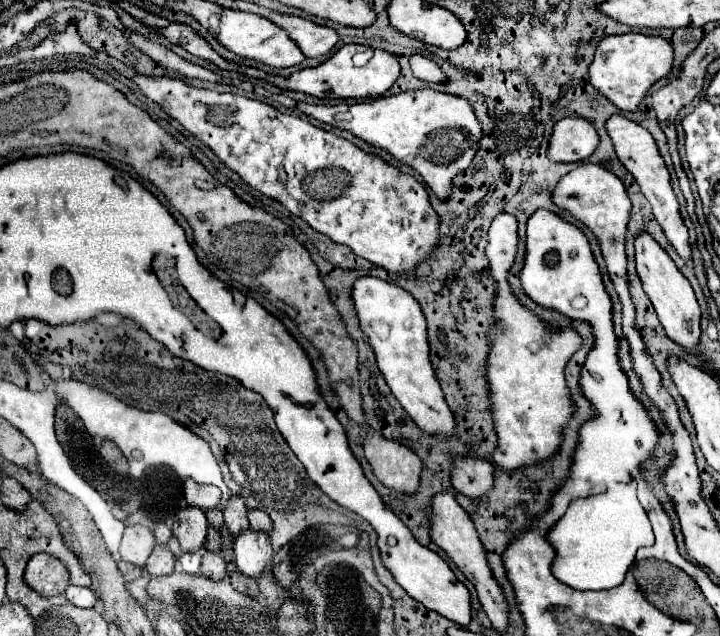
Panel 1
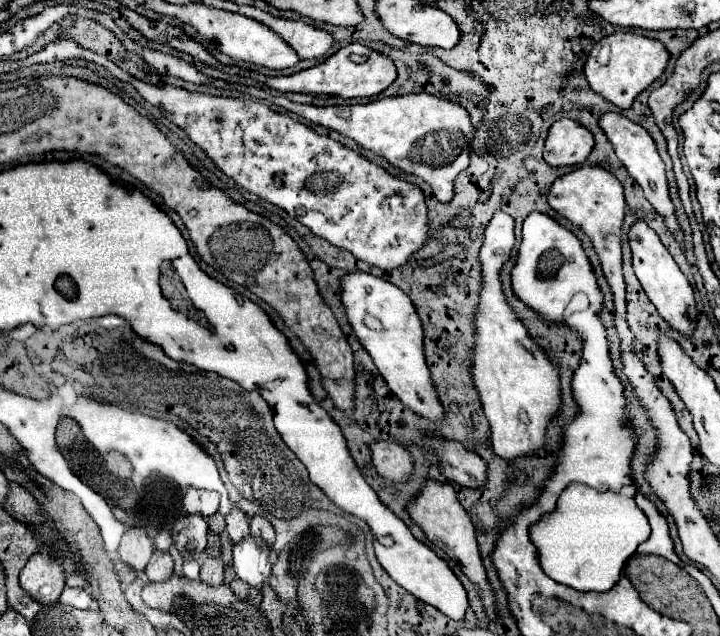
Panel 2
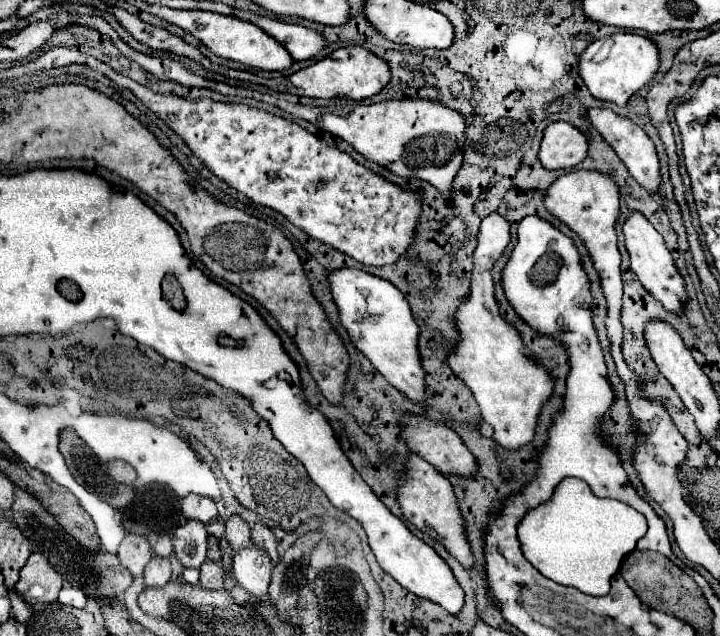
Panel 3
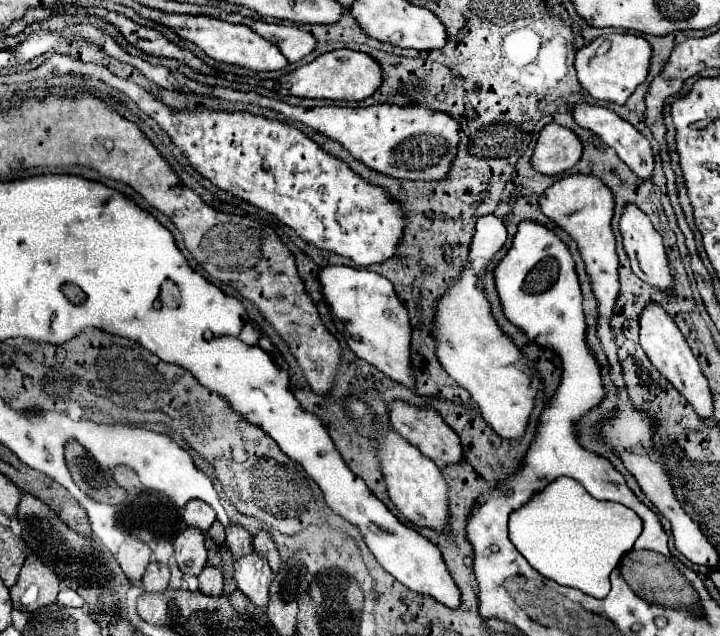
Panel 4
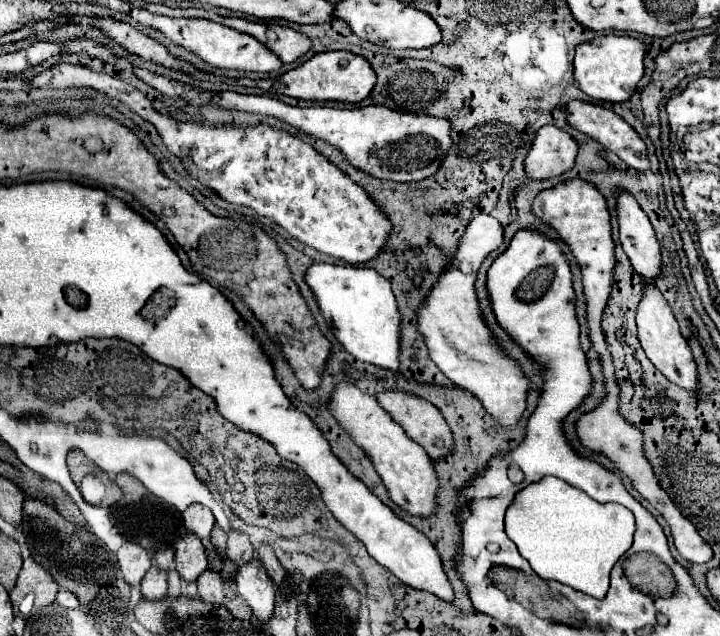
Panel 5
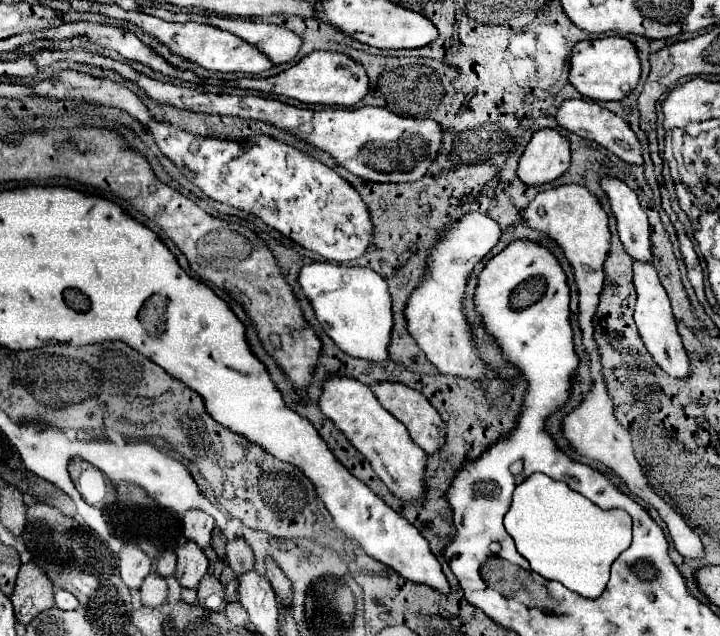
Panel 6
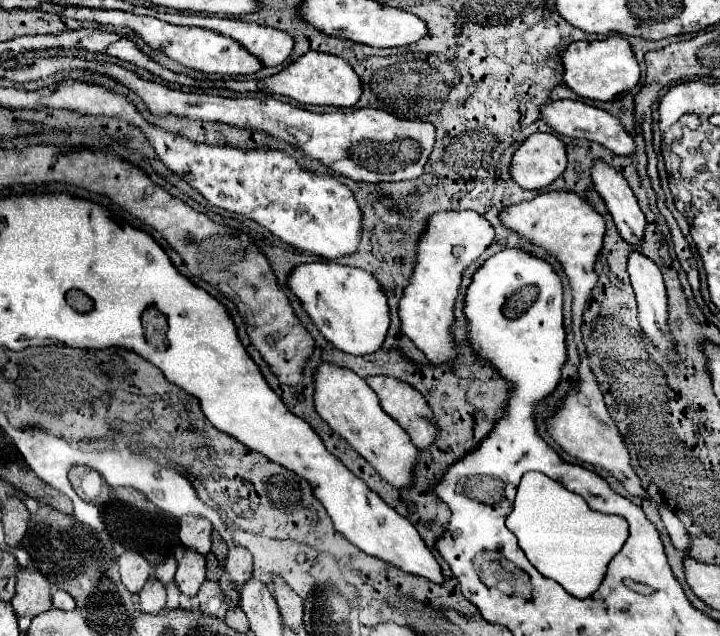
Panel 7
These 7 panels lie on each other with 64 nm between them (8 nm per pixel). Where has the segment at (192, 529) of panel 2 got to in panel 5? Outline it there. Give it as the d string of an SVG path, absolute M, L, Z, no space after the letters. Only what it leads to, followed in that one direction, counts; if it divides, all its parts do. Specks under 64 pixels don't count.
M186 534L176 544L176 570L186 582L194 582L206 568L206 552L202 540L196 534Z

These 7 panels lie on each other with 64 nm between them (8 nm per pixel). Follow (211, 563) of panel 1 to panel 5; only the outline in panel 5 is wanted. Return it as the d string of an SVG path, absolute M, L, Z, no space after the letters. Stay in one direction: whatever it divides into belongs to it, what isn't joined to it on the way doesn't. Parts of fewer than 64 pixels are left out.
M206 570L200 574L200 580L196 580L198 584L198 596L202 600L208 600L208 602L216 602L220 604L224 600L224 584L222 584L222 578L212 572L212 570Z

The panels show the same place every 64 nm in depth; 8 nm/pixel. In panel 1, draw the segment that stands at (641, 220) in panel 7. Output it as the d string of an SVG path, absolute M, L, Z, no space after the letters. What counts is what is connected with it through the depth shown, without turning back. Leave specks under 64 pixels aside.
M646 232L636 238L636 270L642 280L644 292L652 300L658 320L666 332L666 336L680 344L692 356L700 356L700 306L696 302L694 290L690 282L676 268L672 258L664 252L664 248Z

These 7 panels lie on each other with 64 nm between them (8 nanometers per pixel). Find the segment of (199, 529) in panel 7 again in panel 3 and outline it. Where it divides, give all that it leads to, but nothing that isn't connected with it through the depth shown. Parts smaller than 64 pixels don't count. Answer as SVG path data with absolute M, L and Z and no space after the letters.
M188 494L182 500L182 514L188 520L198 518L200 522L210 522L218 514L218 510L216 510L216 502L212 498L198 496L198 494Z

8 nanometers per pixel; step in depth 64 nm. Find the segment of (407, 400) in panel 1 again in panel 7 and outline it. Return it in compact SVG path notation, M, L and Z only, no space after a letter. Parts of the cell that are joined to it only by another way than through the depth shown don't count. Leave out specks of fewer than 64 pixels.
M310 262L294 268L288 286L300 298L318 330L338 350L352 356L366 356L380 350L390 326L390 308L380 282L370 272L338 262Z

